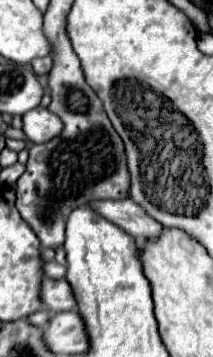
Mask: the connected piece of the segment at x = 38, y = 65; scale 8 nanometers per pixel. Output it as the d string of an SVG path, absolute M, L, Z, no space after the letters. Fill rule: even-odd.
M40 57L40 59L34 59L30 65L32 65L32 71L42 77L42 75L46 75L46 73L50 71L52 59L50 59L50 57Z

